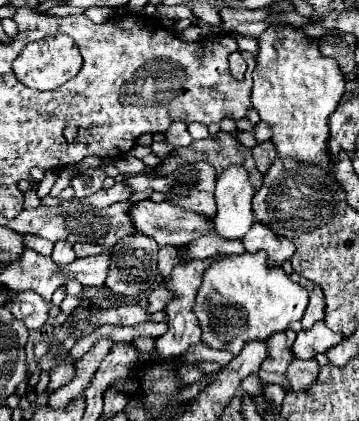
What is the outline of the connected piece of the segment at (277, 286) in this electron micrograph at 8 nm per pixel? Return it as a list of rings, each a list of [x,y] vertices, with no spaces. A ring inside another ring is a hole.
[[[258,251],[230,255],[222,261],[214,261],[204,273],[194,313],[202,327],[202,341],[208,347],[228,349],[238,355],[248,341],[262,341],[270,337],[270,333],[286,331],[292,321],[302,319],[306,305],[308,291],[302,285],[294,283],[282,267],[270,267],[268,255],[264,255],[264,251]],[[204,297],[210,297],[210,303],[206,307],[200,307]]]

